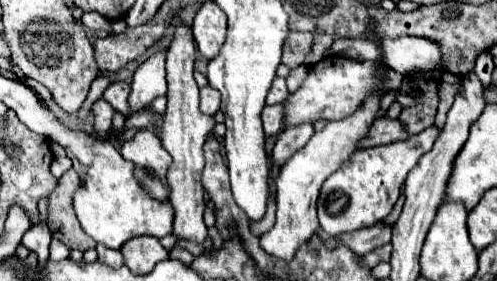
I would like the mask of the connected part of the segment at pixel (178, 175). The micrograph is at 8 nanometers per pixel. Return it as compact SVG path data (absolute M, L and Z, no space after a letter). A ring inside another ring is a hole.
M177 26L175 38L167 50L167 110L163 116L163 122L159 126L159 140L161 146L171 154L173 162L167 170L167 184L171 188L169 202L175 208L175 220L173 220L173 234L179 240L189 240L203 244L207 240L207 226L203 222L203 208L205 208L205 192L201 184L201 172L203 172L203 144L207 136L215 128L215 118L201 112L199 86L194 78L195 42L191 28Z

